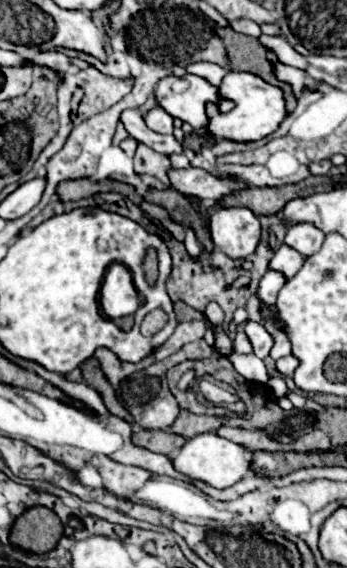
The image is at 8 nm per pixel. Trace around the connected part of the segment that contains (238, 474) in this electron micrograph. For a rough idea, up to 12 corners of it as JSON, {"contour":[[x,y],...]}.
{"contour":[[217,432],[187,440],[173,464],[193,480],[229,488],[253,454]]}

